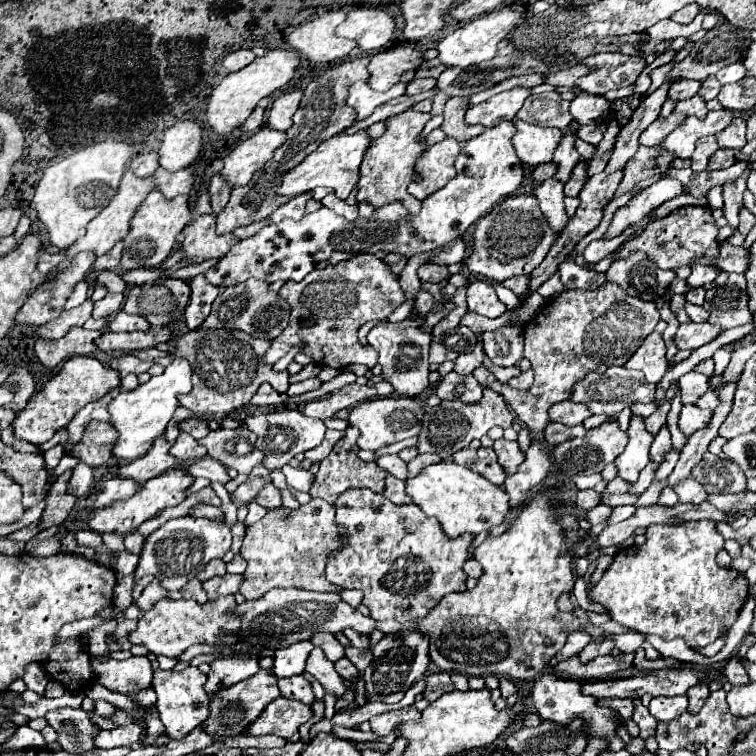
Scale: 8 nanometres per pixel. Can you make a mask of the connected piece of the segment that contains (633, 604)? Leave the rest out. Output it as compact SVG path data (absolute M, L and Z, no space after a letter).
M713 520L687 522L683 526L653 524L647 528L647 542L643 546L623 548L615 556L603 578L589 590L589 598L603 604L613 620L639 634L657 634L663 640L683 638L691 648L707 646L733 626L747 600L749 588L749 582L741 572L717 566L715 556L723 544L725 540L717 532Z

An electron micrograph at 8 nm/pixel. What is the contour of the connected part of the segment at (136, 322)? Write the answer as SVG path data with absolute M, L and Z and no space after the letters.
M119 310L109 326L113 332L133 332L133 330L149 330L149 322L143 316L131 316L123 310Z

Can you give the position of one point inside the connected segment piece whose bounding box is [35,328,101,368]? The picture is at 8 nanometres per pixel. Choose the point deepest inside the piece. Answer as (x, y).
(78, 342)

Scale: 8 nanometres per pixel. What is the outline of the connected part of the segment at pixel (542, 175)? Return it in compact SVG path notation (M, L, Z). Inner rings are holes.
M551 162L551 164L541 164L541 166L537 166L537 172L535 172L535 184L541 184L543 180L551 178L551 176L553 176L555 172L557 172L557 164L555 164L555 162Z

